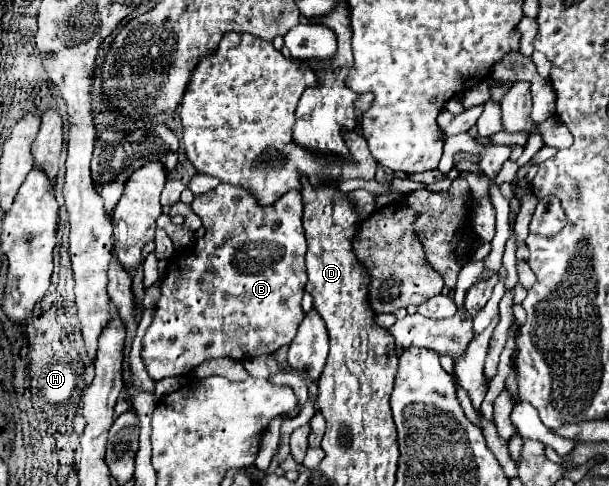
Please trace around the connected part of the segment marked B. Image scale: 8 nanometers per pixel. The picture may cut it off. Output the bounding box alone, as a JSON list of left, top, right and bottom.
[141,183,307,381]

